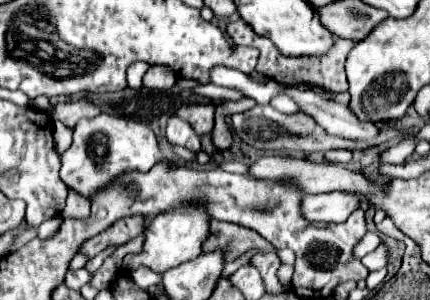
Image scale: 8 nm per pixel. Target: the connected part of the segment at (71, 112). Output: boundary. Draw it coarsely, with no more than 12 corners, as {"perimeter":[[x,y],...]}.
{"perimeter":[[89,100],[53,106],[53,120],[75,126],[81,118],[95,118],[101,110]]}

